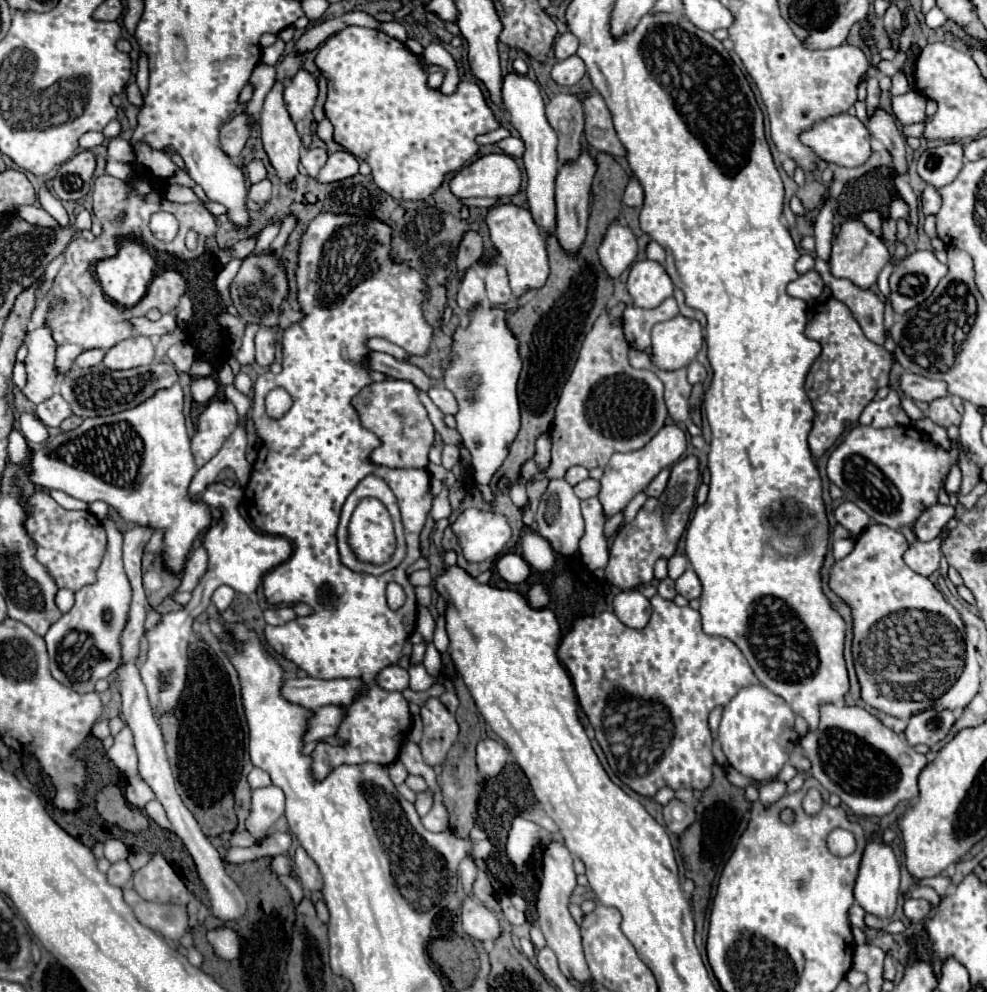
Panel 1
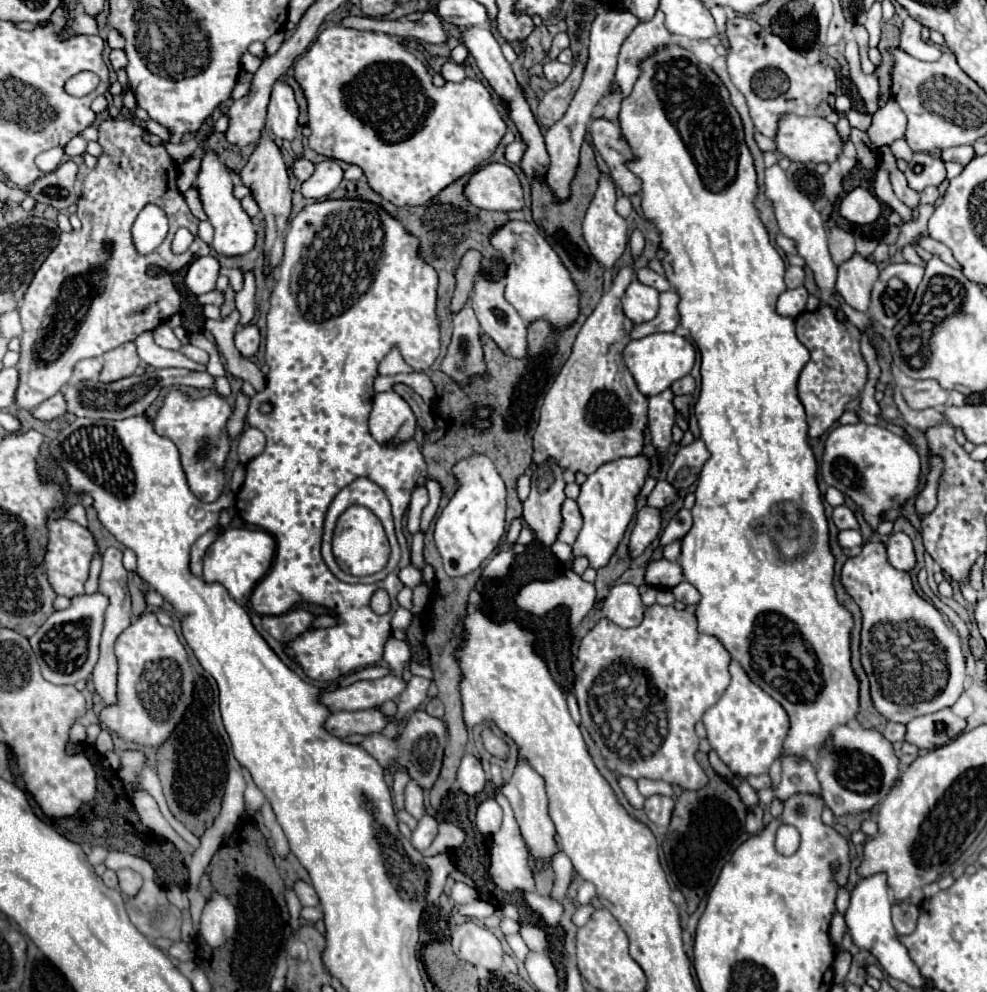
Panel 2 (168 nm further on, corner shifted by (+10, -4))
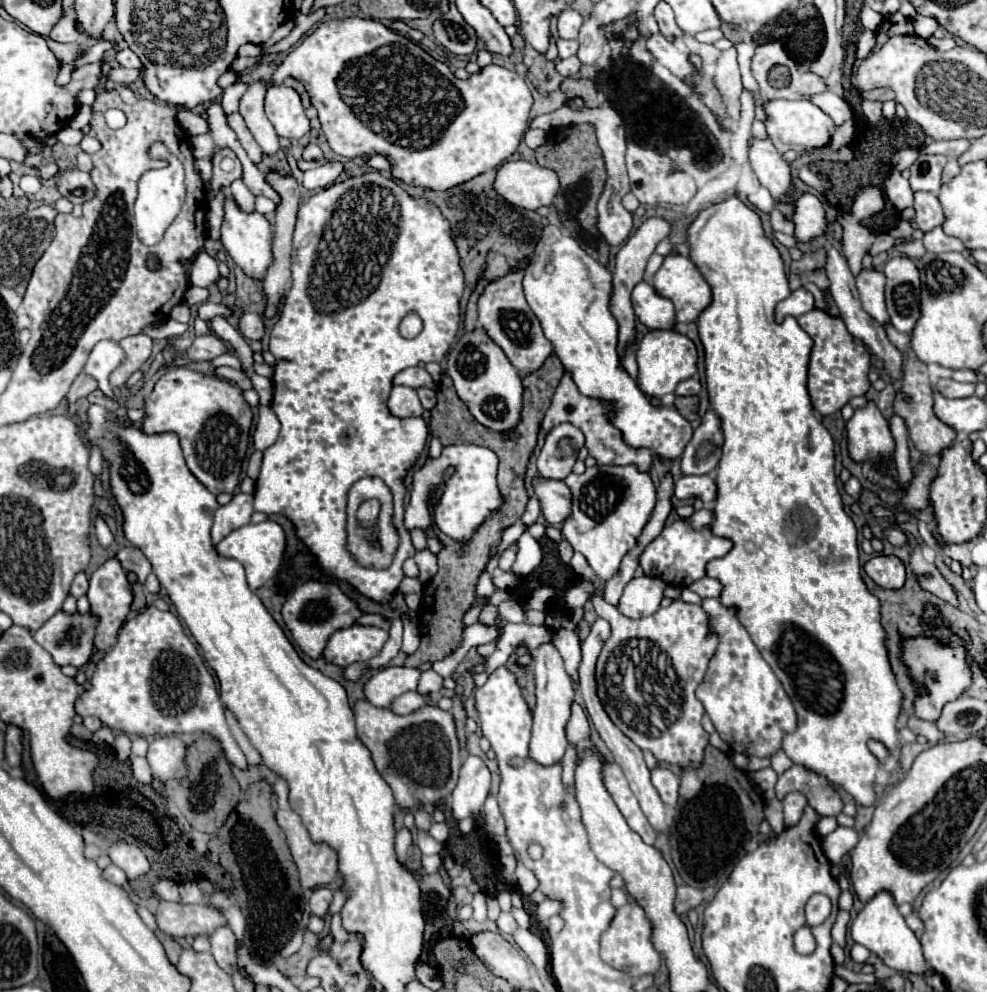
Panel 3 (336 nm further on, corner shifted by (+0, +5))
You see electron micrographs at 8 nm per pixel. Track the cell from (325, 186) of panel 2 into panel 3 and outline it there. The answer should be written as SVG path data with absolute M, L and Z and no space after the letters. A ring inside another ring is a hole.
M340 160L336 162L326 162L318 168L312 168L312 170L306 170L304 172L304 186L308 190L322 190L322 188L328 188L336 182L336 178L344 172L344 164Z

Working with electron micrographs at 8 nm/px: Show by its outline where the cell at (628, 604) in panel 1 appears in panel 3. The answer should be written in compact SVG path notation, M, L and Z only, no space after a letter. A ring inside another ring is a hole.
M632 578L622 592L618 610L628 618L644 618L654 614L660 608L664 586L666 584L658 582L658 578Z

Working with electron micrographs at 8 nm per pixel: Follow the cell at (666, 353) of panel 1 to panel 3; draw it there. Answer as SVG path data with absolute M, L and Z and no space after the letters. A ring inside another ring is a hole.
M650 330L638 342L636 360L638 360L638 388L656 398L674 392L678 382L692 378L698 370L696 344L686 334L680 334L678 330Z

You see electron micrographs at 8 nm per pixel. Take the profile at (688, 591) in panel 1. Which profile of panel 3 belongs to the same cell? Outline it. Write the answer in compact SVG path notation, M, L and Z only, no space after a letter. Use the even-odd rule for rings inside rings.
M700 578L698 582L692 582L688 586L692 592L696 592L700 598L708 598L708 596L714 596L718 598L720 592L722 592L722 584L714 578Z

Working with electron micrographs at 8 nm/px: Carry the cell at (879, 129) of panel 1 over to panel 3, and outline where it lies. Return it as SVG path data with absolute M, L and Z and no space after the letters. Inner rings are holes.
M914 192L914 210L916 210L916 226L922 232L928 232L944 222L942 206L938 198L930 192Z

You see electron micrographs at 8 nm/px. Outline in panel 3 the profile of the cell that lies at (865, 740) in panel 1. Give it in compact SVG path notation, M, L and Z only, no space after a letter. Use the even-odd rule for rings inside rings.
M868 740L868 748L870 748L870 752L878 758L880 764L886 764L890 752L888 752L888 748L886 748L882 742L878 742L878 740Z

